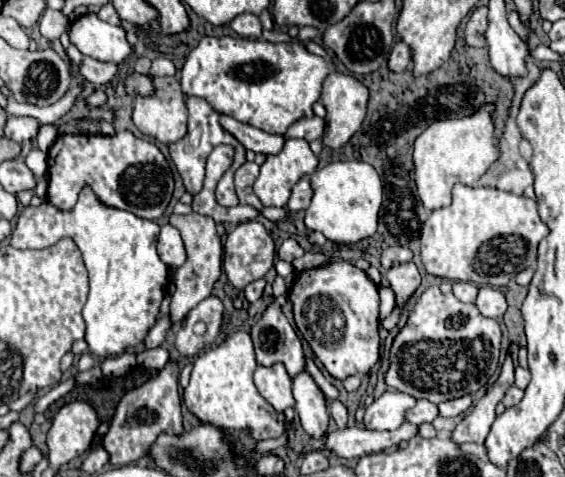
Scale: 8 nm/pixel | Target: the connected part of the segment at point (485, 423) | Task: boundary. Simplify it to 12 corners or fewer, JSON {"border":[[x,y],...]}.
{"border":[[513,364],[503,370],[451,434],[455,444],[483,444],[495,420],[495,406],[513,384]]}

